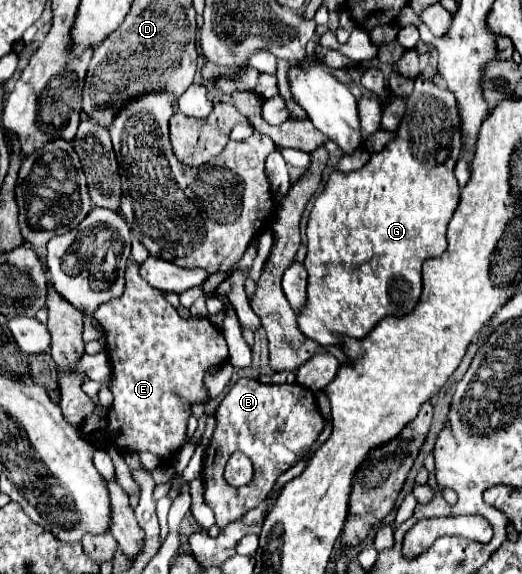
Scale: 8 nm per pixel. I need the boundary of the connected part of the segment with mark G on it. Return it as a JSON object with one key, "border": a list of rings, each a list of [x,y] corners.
{"border":[[[418,77],[412,95],[406,97],[406,113],[400,121],[396,137],[380,153],[374,153],[370,157],[368,165],[364,165],[360,171],[354,171],[354,173],[348,173],[348,175],[344,175],[340,171],[334,171],[330,175],[330,179],[326,181],[324,191],[314,201],[314,209],[310,213],[310,221],[308,221],[308,229],[306,229],[308,255],[304,259],[304,267],[308,271],[308,299],[304,303],[304,311],[300,311],[300,315],[298,315],[298,329],[302,331],[304,337],[314,339],[316,343],[320,343],[324,347],[334,345],[334,335],[364,339],[384,317],[404,317],[404,315],[412,313],[412,309],[418,305],[420,295],[422,295],[422,277],[420,277],[422,263],[430,257],[442,255],[448,247],[446,227],[448,227],[448,221],[452,219],[452,215],[458,207],[458,201],[460,201],[460,187],[458,187],[458,181],[454,177],[454,165],[458,161],[460,149],[462,149],[462,133],[460,133],[460,117],[458,117],[454,95],[446,89],[436,87],[430,79],[422,81],[422,77]]]}

